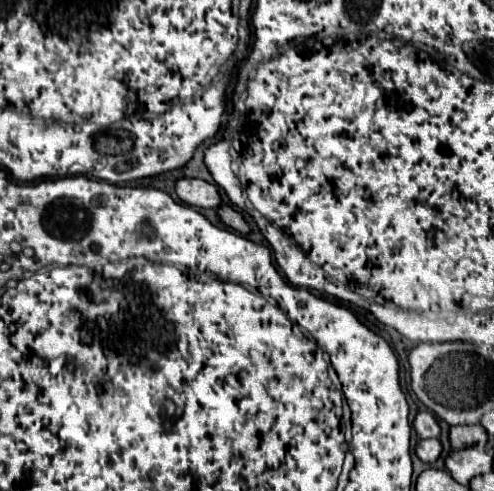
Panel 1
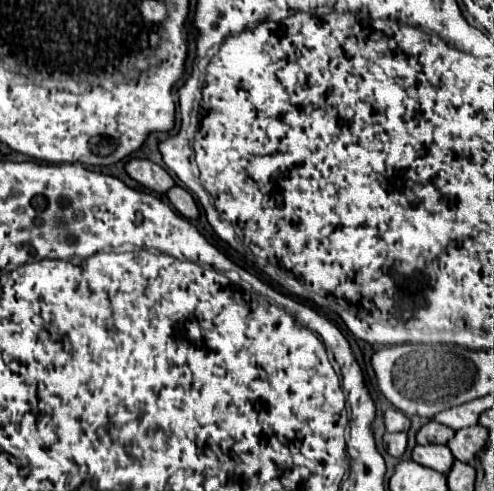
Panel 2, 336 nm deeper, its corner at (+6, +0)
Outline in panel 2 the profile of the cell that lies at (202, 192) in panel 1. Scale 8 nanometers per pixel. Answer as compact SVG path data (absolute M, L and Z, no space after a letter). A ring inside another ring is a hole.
M131 159L127 163L127 173L139 181L143 187L157 191L157 193L167 193L171 187L175 187L173 177L159 165L147 161L147 159Z

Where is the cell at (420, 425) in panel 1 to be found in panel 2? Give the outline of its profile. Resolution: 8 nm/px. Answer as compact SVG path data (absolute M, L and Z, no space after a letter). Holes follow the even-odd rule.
M387 409L385 411L385 427L389 433L395 433L395 431L409 431L411 427L411 421L405 413L401 413L399 409Z

